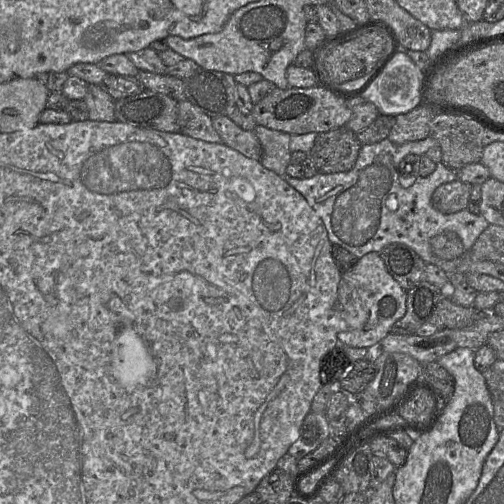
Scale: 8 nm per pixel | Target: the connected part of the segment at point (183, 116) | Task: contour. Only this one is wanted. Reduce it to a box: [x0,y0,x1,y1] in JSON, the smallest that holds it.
[177,99,222,143]

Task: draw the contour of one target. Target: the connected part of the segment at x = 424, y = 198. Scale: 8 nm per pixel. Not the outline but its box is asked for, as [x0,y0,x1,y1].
[282,136,490,275]

